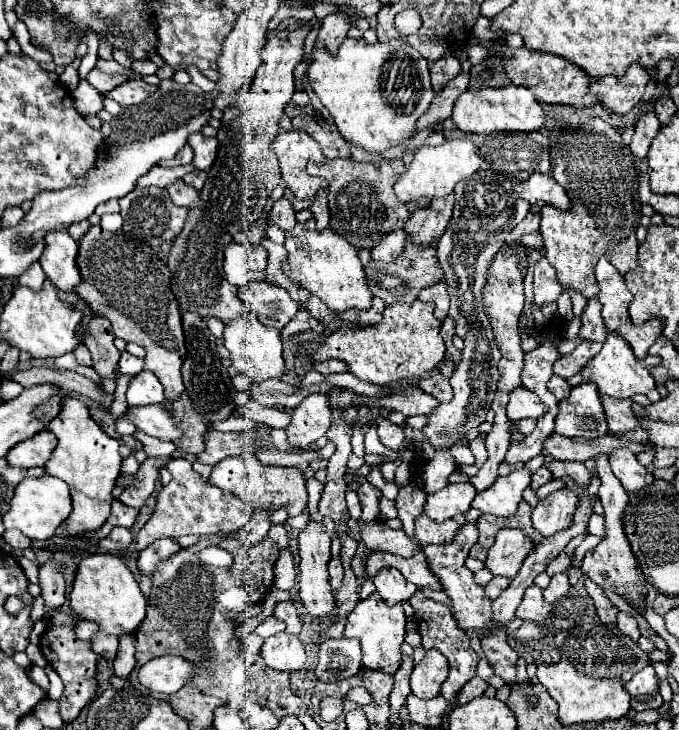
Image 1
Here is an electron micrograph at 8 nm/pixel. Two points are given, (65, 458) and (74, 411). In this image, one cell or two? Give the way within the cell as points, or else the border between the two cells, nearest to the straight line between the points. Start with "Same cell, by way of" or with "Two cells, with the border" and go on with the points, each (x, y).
Same cell, by way of (71, 460)

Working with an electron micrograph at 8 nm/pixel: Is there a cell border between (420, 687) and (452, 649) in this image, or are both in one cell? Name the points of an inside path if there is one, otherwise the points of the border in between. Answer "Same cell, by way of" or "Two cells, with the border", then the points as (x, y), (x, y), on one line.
Two cells, with the border (426, 649), (436, 648), (436, 650), (444, 654), (449, 664), (449, 674), (446, 681), (442, 684), (441, 695)

